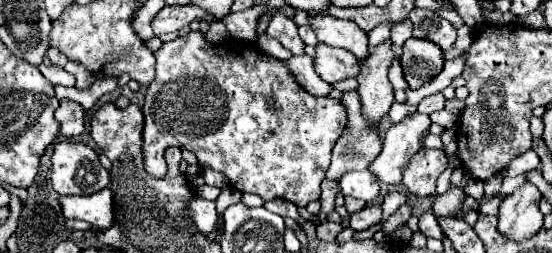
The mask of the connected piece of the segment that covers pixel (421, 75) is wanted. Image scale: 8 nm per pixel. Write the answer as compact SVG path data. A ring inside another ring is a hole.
M412 37L402 47L400 65L410 89L418 89L442 71L444 51L438 45L432 45L432 41Z

